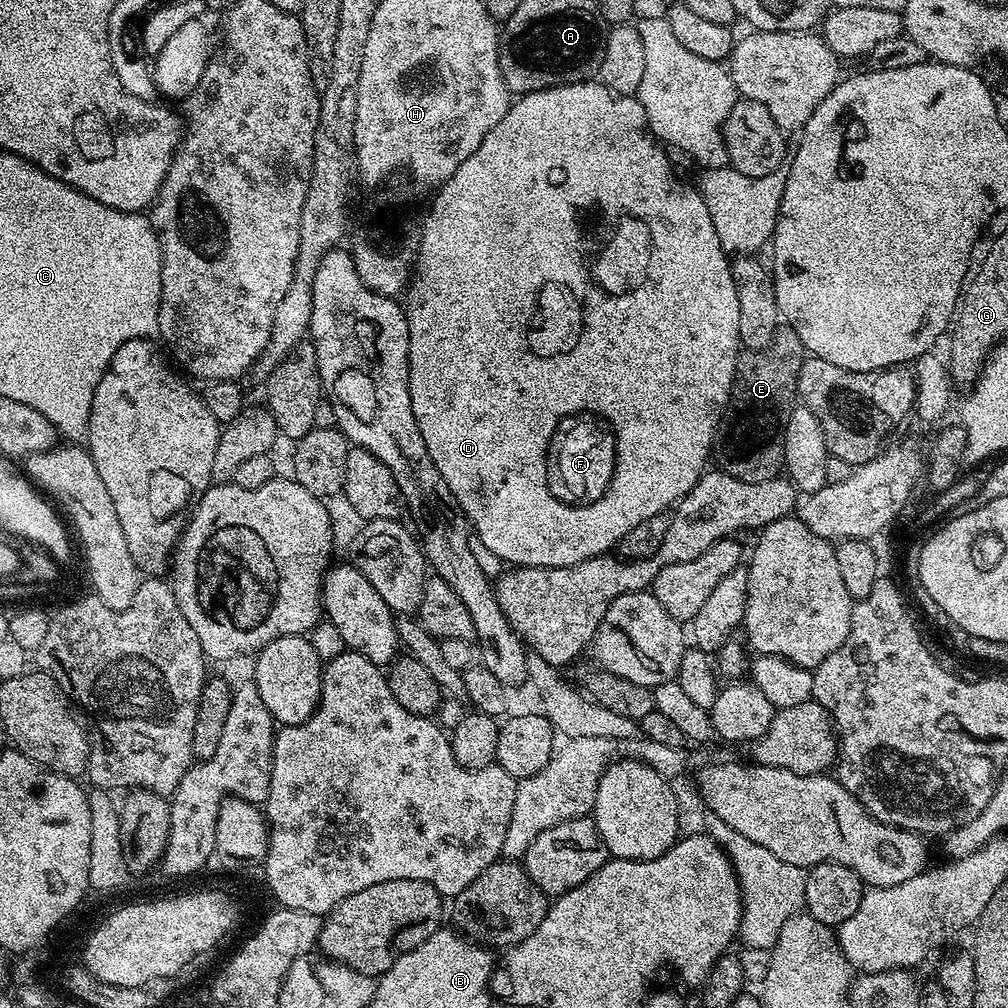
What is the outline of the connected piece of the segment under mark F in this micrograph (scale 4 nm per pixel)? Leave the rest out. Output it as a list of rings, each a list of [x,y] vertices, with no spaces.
[[[579,408],[571,416],[560,412],[548,440],[544,440],[544,489],[549,498],[558,498],[571,508],[592,504],[604,497],[616,465],[616,436],[592,408]]]

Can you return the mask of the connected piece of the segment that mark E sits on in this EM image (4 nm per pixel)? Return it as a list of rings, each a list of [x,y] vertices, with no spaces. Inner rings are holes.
[[[790,326],[777,327],[776,333],[761,348],[741,351],[736,357],[736,377],[732,379],[730,403],[716,425],[716,434],[712,438],[711,455],[715,467],[730,474],[742,482],[761,484],[764,480],[775,480],[781,475],[784,466],[784,427],[790,418],[792,409],[798,400],[796,383],[798,370],[806,358],[806,349],[802,338]]]

